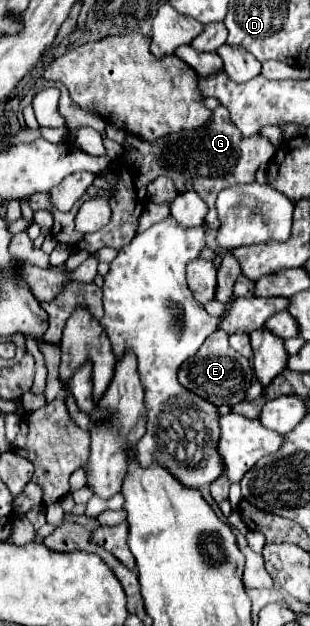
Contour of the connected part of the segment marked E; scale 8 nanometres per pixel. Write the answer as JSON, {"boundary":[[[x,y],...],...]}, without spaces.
{"boundary":[[[216,330],[206,338],[202,348],[196,352],[196,356],[188,358],[188,362],[184,362],[184,366],[180,366],[178,378],[180,378],[182,386],[186,386],[190,392],[202,396],[204,400],[208,400],[216,406],[222,406],[222,404],[234,406],[246,398],[246,392],[254,380],[254,370],[252,370],[248,358],[236,354],[236,350],[230,348],[228,334],[224,330]]]}

